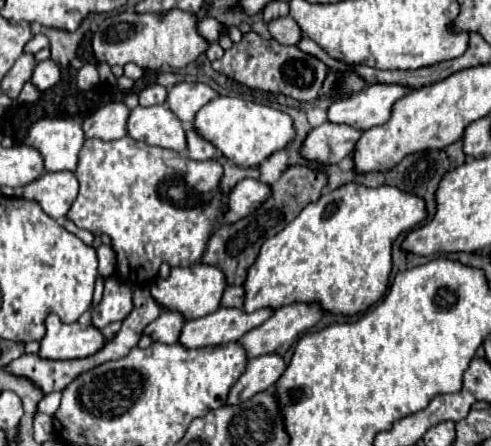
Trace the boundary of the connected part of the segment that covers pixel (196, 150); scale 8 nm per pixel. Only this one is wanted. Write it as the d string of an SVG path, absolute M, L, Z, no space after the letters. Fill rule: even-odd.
M193 127L187 129L187 151L189 151L189 157L197 159L197 161L213 159L215 153L217 153L215 145L209 143L207 139L203 139Z

